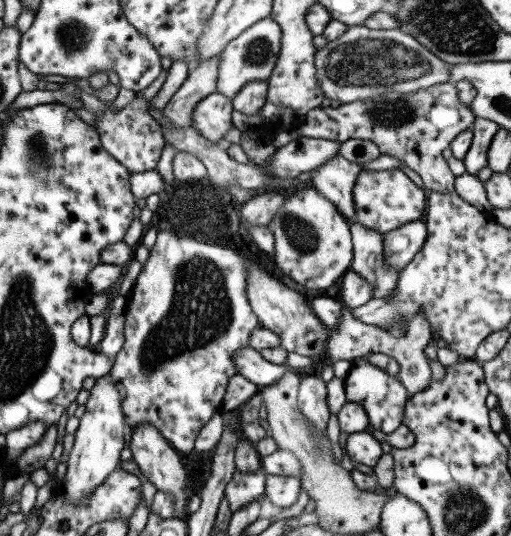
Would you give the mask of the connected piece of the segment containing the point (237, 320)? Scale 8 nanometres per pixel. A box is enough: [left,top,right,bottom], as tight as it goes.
[108,230,259,455]

